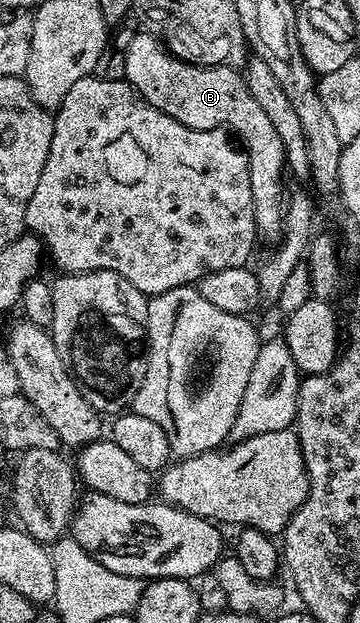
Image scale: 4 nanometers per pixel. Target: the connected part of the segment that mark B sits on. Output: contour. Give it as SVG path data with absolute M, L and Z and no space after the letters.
M140 30L133 41L129 41L129 49L125 53L125 79L149 105L161 109L189 129L205 131L226 128L228 132L236 131L239 134L238 142L251 160L249 177L253 189L255 230L261 233L262 238L264 235L267 239L278 240L285 214L283 175L287 171L287 154L277 129L273 129L273 121L269 121L261 105L253 101L246 78L233 67L194 67L191 63L182 63L174 59L161 44L155 43L149 32Z

